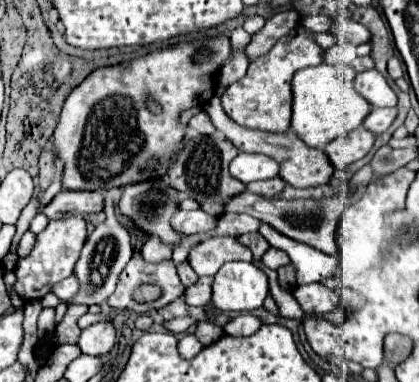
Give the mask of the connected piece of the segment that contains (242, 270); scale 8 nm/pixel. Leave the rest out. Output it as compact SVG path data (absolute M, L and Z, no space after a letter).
M251 261L225 263L213 281L213 305L221 311L253 311L263 305L269 279Z

